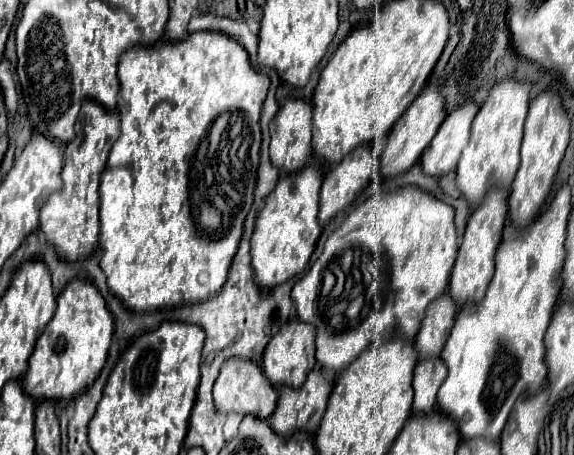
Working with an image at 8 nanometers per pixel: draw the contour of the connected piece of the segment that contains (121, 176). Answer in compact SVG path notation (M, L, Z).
M199 31L191 33L183 41L165 43L165 45L135 45L127 49L119 59L119 97L123 101L117 103L117 111L121 115L121 137L115 141L107 167L101 177L101 269L107 277L107 285L131 311L155 311L161 307L177 307L177 305L189 305L189 303L201 303L209 297L213 297L225 283L229 267L233 263L233 257L239 247L239 239L243 235L243 223L253 203L253 189L257 179L257 167L259 167L259 147L261 147L261 107L269 89L267 75L257 73L251 63L247 51L229 35L219 31Z

